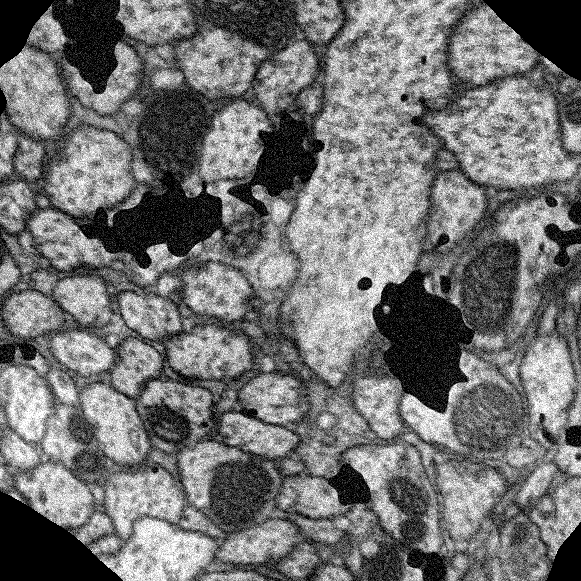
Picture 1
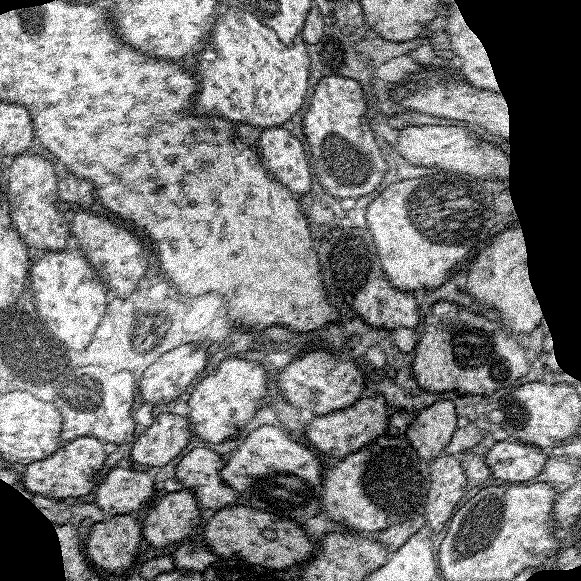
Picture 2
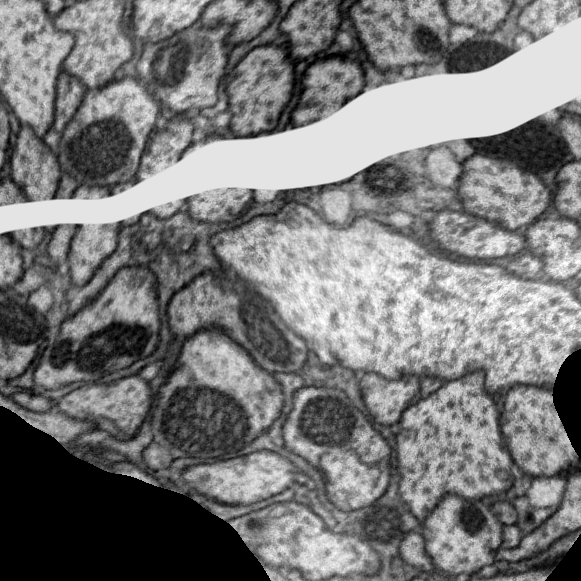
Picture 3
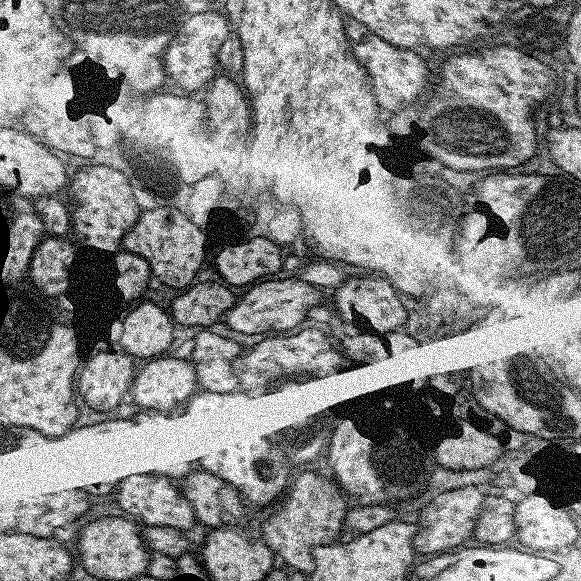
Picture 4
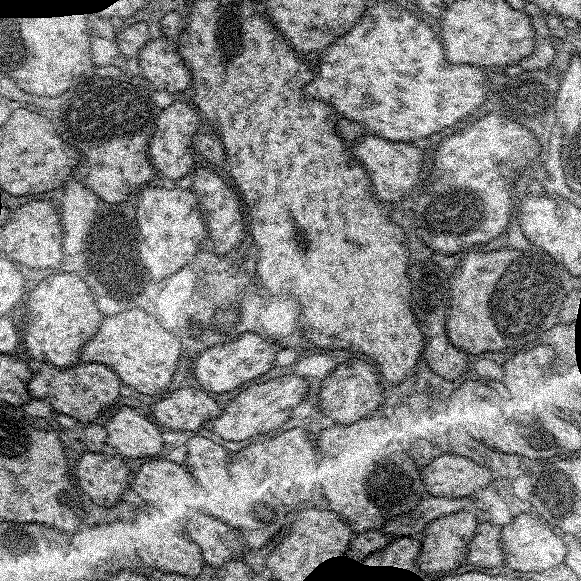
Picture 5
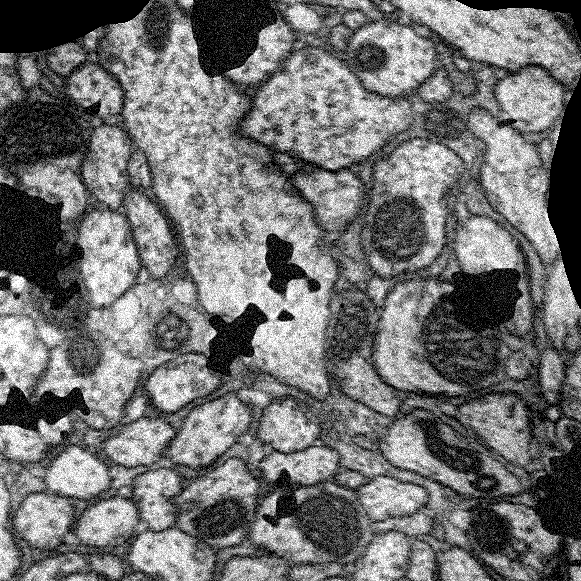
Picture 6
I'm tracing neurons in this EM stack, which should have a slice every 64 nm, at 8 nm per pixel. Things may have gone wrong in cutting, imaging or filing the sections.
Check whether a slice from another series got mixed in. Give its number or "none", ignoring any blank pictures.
none

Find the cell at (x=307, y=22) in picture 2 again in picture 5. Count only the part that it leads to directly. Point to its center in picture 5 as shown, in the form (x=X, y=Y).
(x=544, y=56)

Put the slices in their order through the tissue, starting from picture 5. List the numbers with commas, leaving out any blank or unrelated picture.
5, 4, 3, 6, 1, 2

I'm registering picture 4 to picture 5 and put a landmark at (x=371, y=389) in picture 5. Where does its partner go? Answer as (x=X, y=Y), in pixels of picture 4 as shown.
(x=386, y=306)

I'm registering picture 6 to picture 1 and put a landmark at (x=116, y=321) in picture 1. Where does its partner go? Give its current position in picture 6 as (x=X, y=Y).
(x=119, y=472)

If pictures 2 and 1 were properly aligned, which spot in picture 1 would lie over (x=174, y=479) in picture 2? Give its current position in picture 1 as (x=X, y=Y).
(x=122, y=343)

